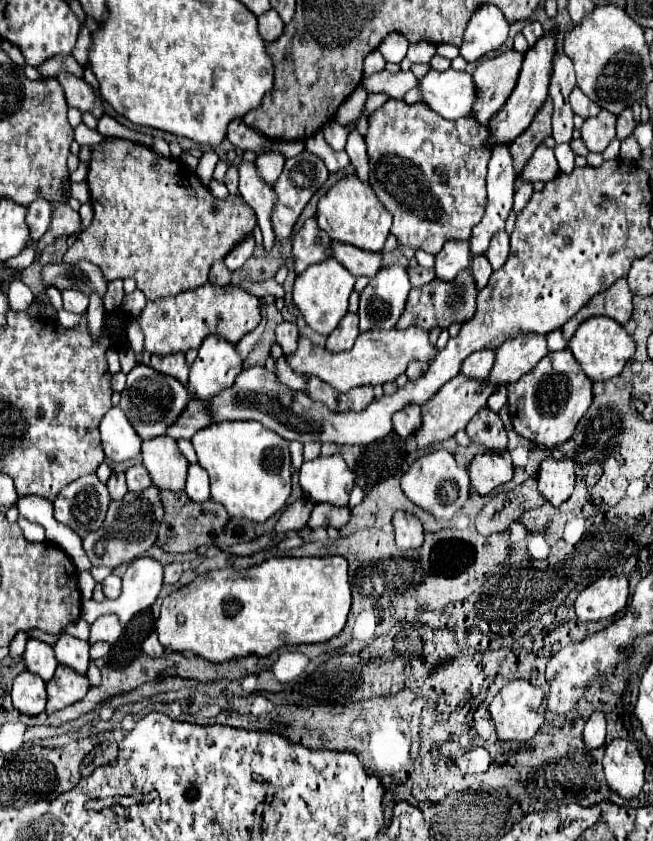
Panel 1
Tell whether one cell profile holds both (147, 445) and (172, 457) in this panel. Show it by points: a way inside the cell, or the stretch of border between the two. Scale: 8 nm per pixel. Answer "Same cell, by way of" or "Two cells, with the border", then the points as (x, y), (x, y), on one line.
Same cell, by way of (160, 451)

